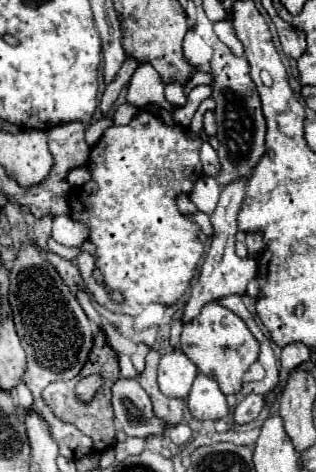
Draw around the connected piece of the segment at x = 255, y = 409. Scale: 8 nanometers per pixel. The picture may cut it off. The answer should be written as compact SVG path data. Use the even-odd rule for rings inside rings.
M247 395L233 411L233 421L237 425L245 425L249 421L255 421L263 409L263 397L261 395Z

